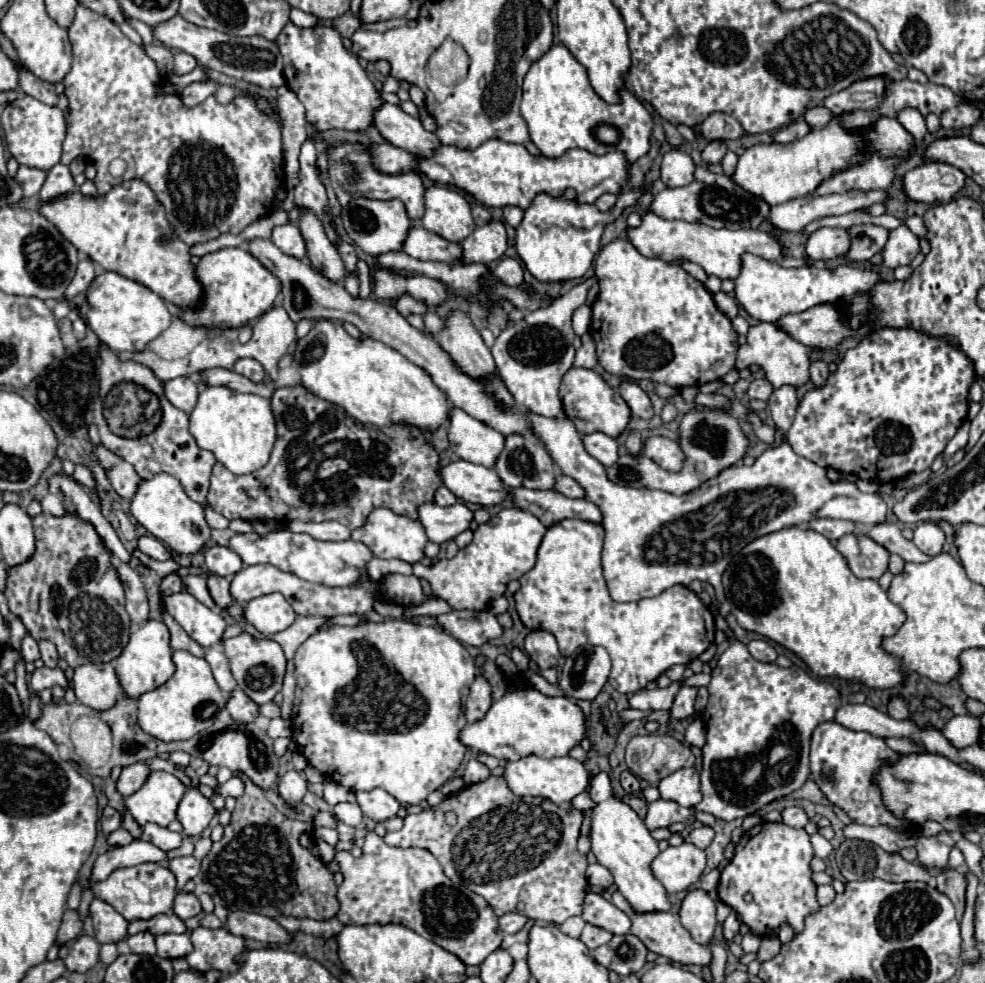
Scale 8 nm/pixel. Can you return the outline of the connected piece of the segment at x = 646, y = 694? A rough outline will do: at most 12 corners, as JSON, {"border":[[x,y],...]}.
{"border":[[681,682],[641,690],[629,698],[637,710],[669,710]]}

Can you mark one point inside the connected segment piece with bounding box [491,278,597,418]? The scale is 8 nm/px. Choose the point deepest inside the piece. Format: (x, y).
(532, 355)

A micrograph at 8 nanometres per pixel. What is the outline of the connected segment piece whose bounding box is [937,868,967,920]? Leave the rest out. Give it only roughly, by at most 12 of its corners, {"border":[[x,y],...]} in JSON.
{"border":[[957,870],[937,876],[937,890],[945,892],[957,910],[965,908],[965,876]]}

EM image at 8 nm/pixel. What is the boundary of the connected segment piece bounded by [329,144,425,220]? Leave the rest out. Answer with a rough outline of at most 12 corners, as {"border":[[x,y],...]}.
{"border":[[361,144],[329,148],[341,206],[397,198],[411,220],[425,214],[419,174],[385,176]]}

